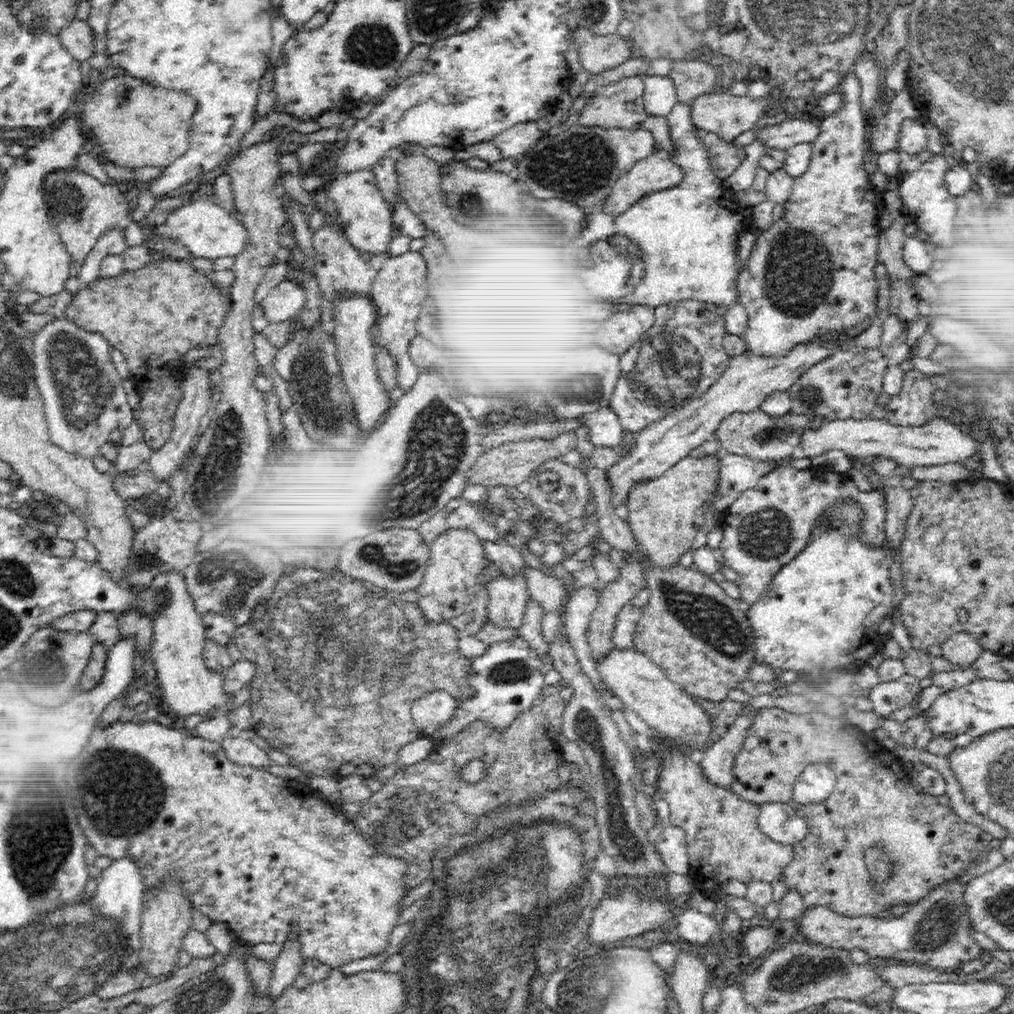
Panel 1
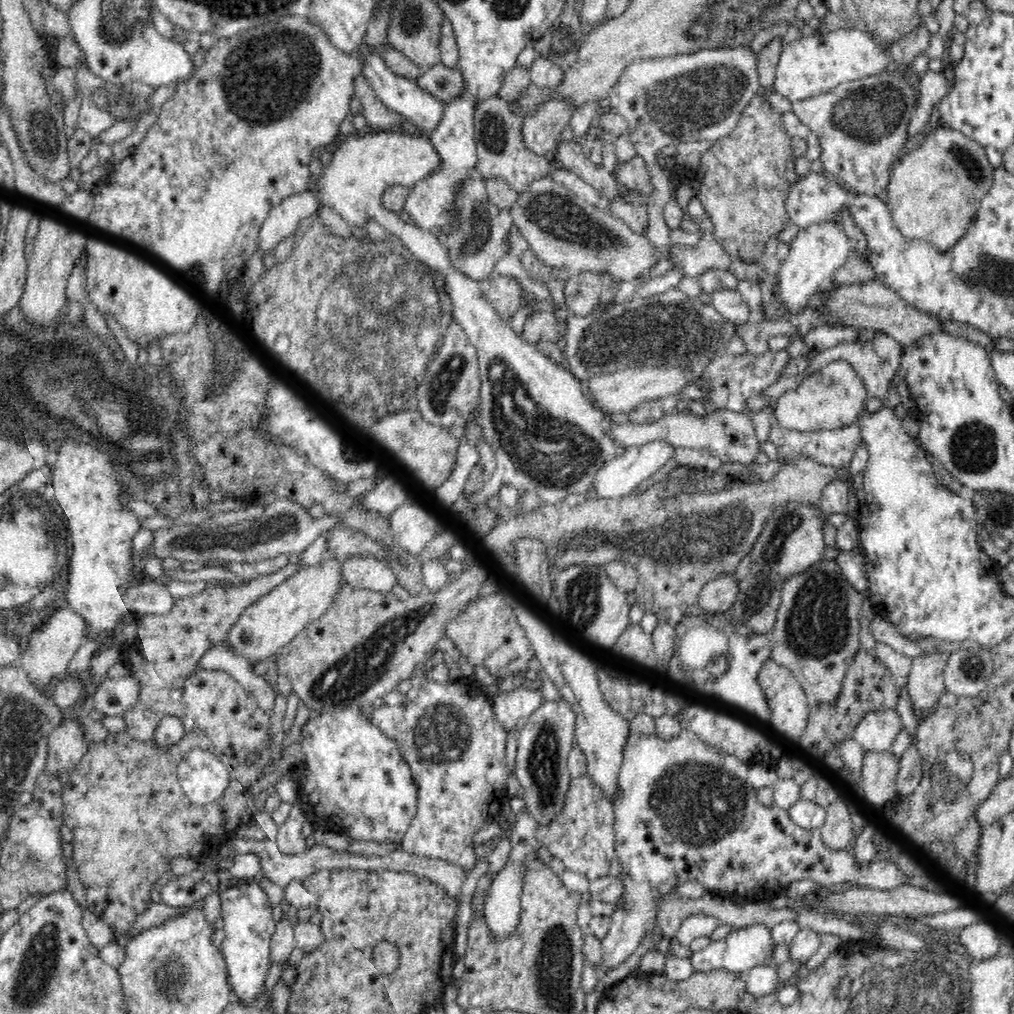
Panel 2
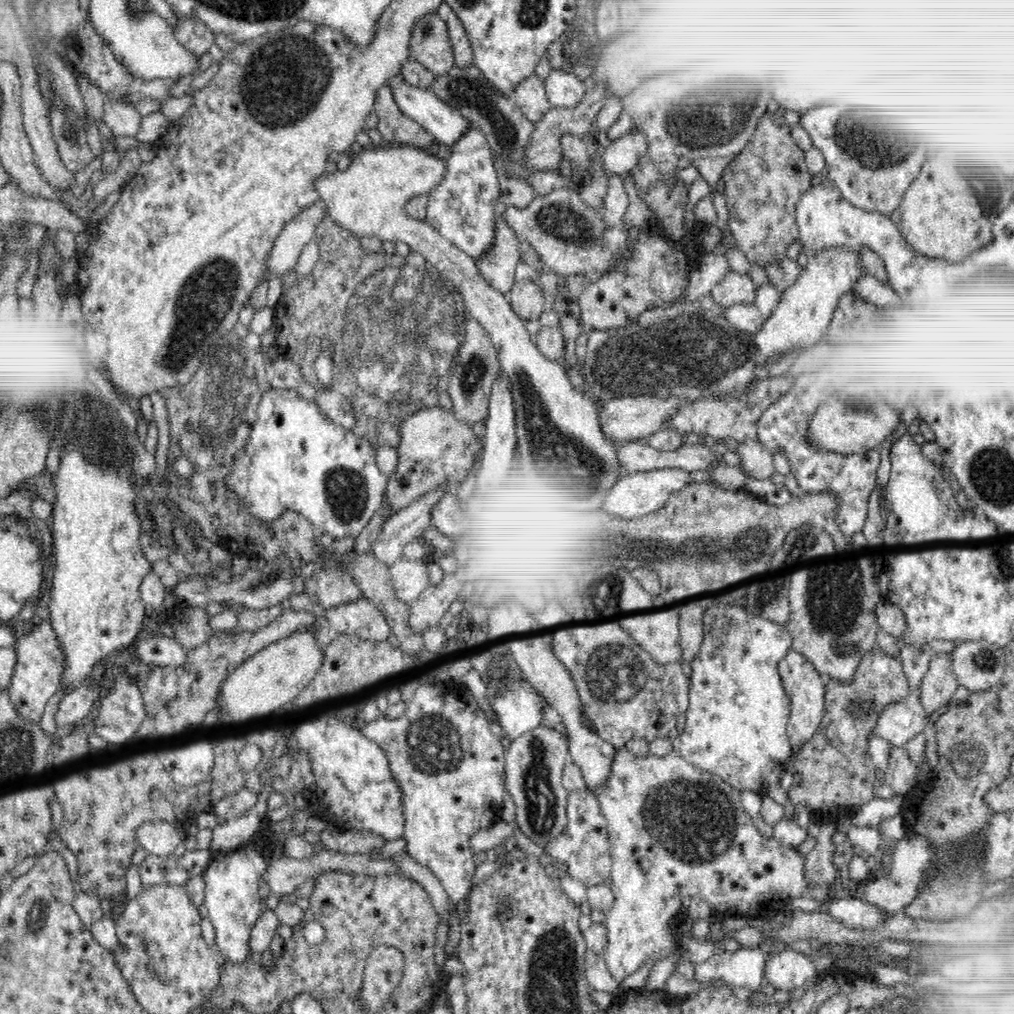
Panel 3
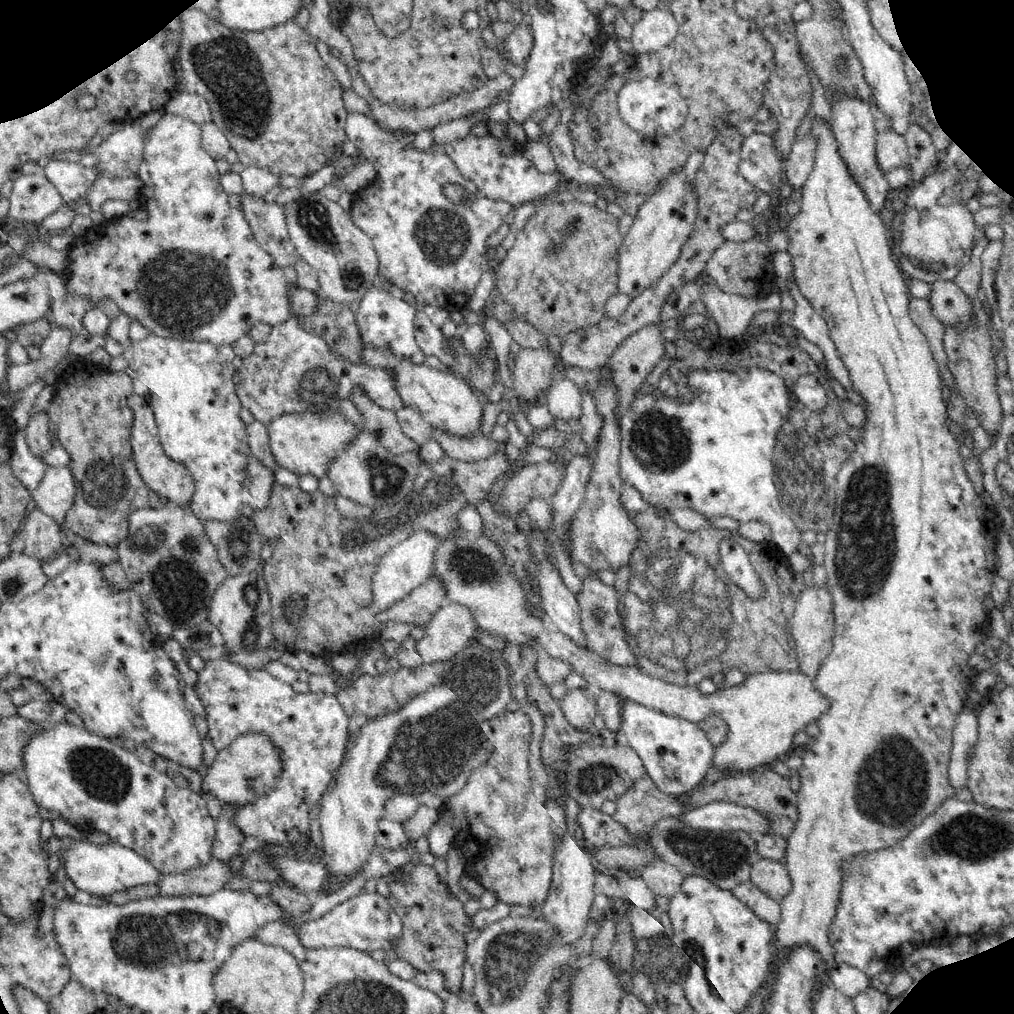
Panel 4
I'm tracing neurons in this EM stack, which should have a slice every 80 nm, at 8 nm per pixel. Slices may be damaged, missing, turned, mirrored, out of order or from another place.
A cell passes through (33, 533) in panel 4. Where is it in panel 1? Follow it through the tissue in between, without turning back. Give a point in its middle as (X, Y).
(598, 53)

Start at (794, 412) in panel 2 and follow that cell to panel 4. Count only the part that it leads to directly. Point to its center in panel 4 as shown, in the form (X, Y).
(246, 769)

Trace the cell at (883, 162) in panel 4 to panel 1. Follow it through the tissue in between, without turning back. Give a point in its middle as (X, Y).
(733, 1010)

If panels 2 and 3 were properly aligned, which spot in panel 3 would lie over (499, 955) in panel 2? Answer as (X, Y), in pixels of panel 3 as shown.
(498, 963)

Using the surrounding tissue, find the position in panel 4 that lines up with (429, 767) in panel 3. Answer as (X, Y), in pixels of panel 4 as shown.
(438, 215)

